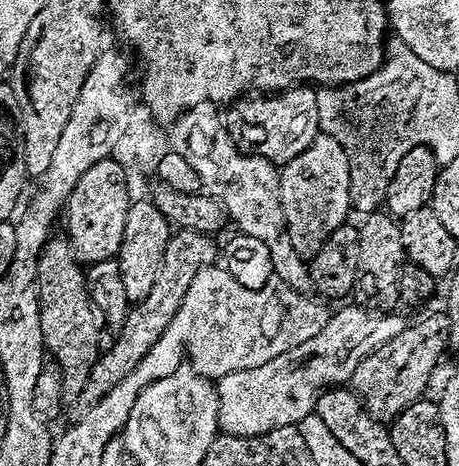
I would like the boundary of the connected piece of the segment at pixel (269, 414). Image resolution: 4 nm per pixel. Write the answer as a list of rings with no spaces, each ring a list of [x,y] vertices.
[[[359,303],[351,304],[342,306],[336,314],[333,312],[322,331],[306,339],[306,343],[282,351],[282,355],[270,359],[270,363],[262,363],[262,367],[228,374],[226,384],[230,399],[227,398],[226,418],[222,423],[227,434],[257,437],[283,425],[299,426],[307,416],[316,412],[316,404],[324,392],[336,386],[347,386],[362,359],[390,343],[394,335],[402,335],[406,321],[399,317],[399,312],[377,311]]]

